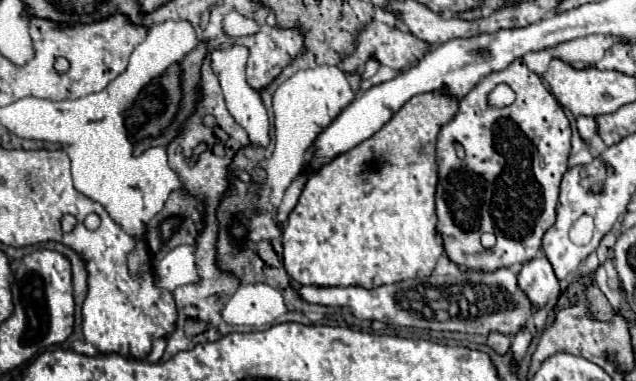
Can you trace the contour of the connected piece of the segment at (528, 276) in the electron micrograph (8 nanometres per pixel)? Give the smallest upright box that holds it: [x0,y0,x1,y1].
[519,256,561,308]

